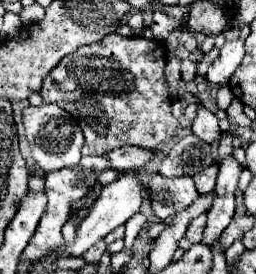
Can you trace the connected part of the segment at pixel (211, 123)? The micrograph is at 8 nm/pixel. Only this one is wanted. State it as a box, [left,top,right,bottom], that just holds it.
[192,104,222,142]

